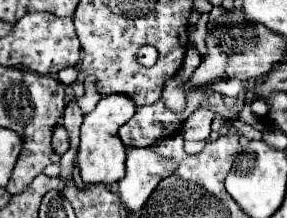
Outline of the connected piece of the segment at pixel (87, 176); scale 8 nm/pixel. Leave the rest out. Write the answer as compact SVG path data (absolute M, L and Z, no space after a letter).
M106 95L100 99L96 109L84 117L80 129L80 149L76 161L80 165L84 183L106 183L112 185L124 177L126 147L118 137L118 129L136 113L136 105L126 95Z

